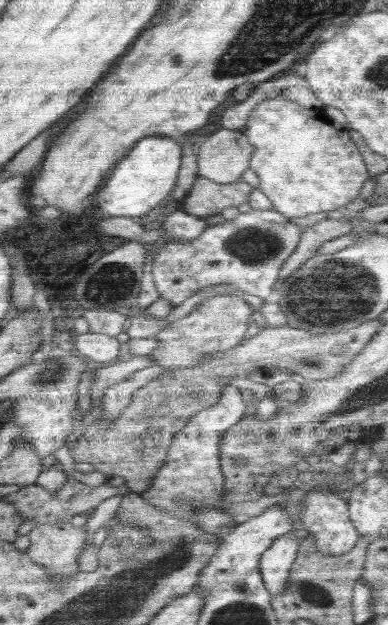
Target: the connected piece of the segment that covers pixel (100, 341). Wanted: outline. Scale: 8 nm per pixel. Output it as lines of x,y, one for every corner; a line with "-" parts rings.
104,333
74,335
75,352
97,366
114,362
118,357
120,344
116,337

